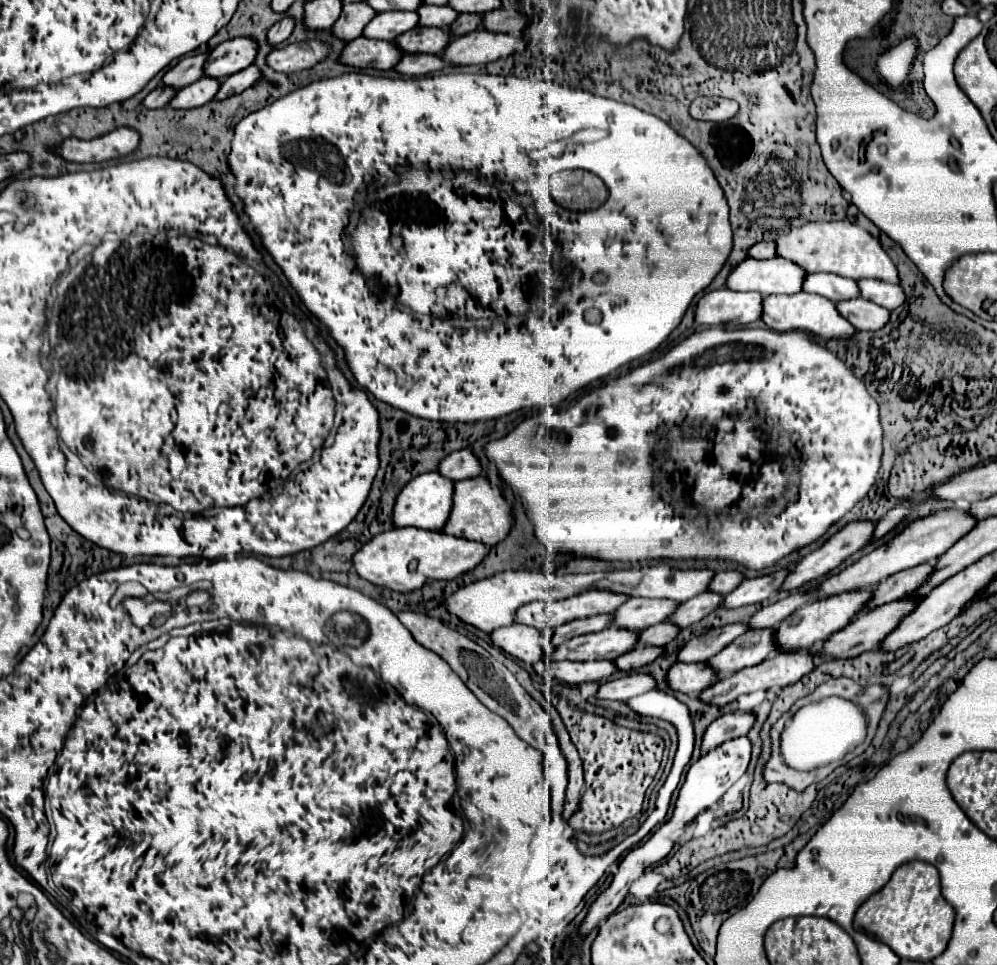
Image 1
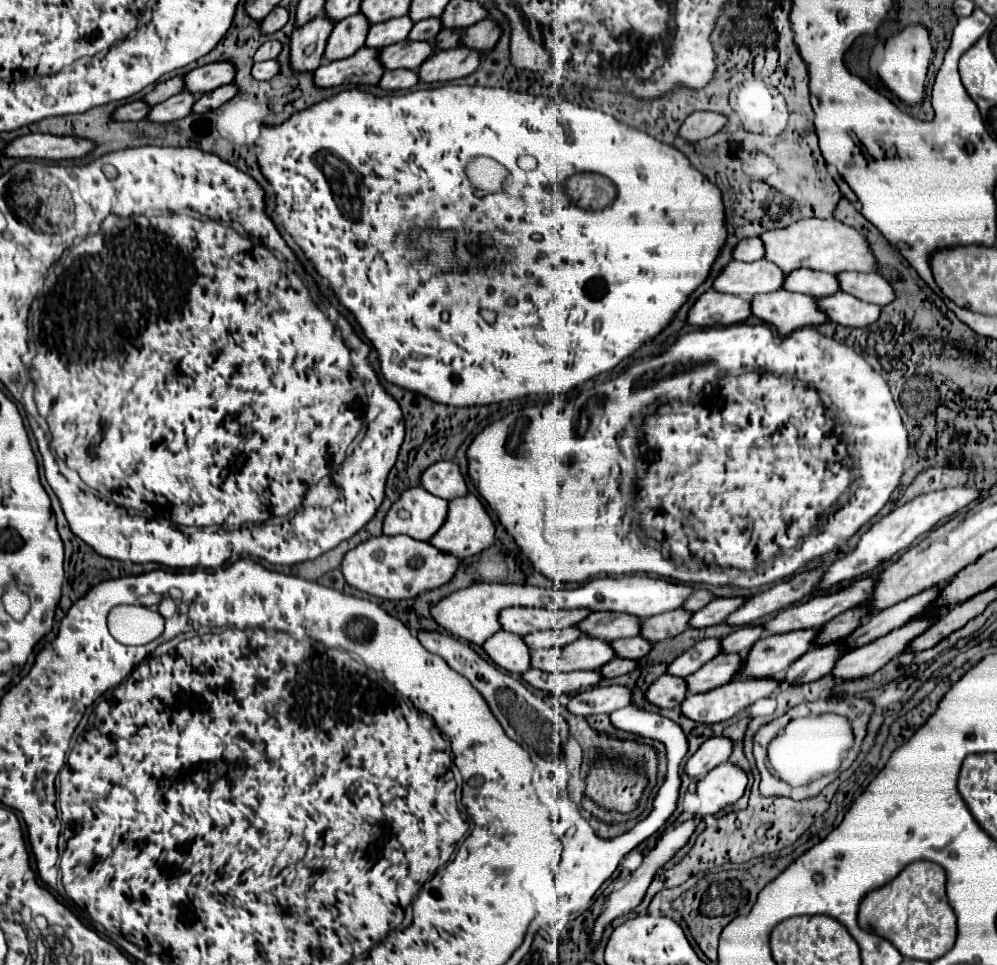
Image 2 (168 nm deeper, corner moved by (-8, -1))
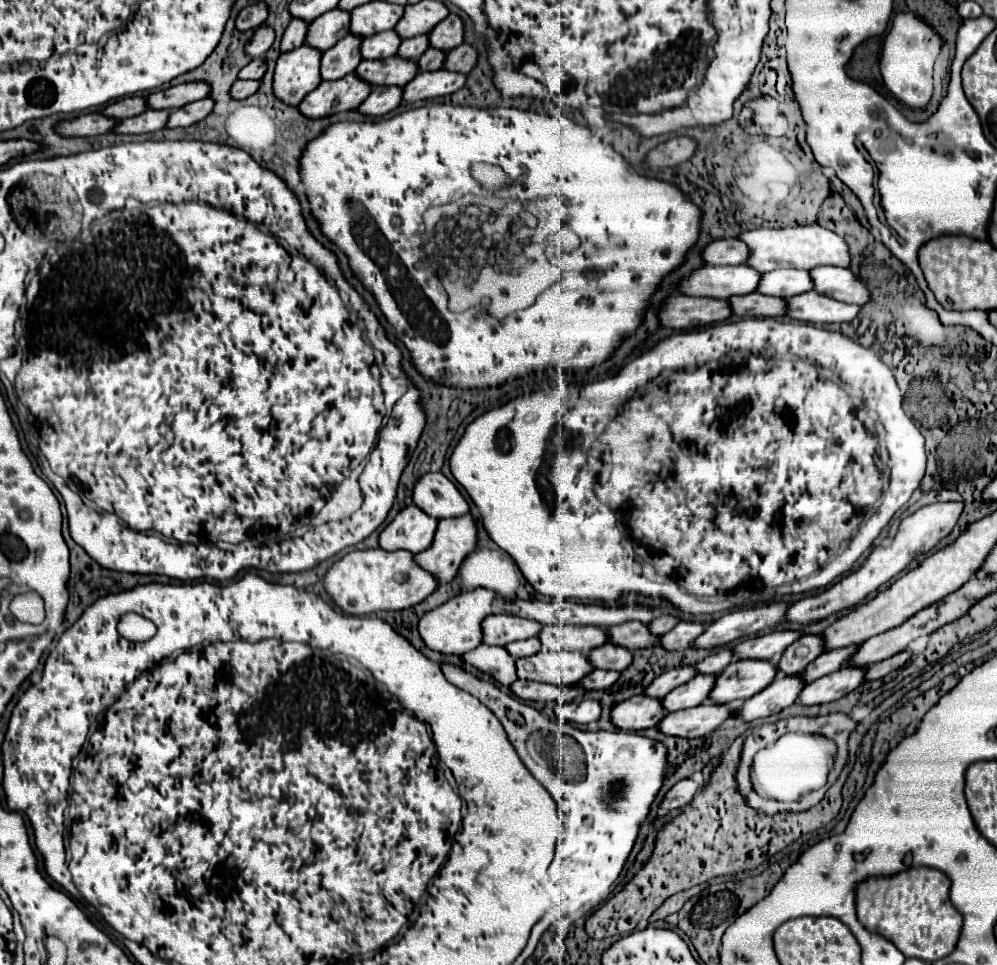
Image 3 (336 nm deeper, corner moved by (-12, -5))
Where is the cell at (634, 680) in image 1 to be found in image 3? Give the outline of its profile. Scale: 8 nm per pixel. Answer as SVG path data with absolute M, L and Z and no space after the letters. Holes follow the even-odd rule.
M572 700L568 704L556 704L554 710L566 724L590 724L600 718L600 702L596 700Z

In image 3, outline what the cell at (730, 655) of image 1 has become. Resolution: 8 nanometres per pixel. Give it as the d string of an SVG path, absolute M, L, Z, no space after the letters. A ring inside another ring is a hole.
M694 676L692 680L688 680L688 684L674 688L668 696L662 698L664 710L678 712L678 710L700 706L702 702L706 702L706 696L710 694L714 680L716 680L714 676Z

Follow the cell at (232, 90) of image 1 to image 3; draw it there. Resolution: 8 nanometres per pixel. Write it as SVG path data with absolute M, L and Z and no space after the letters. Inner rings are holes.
M202 98L198 102L192 104L184 104L182 108L176 108L170 112L166 128L184 128L184 126L192 126L196 122L200 122L202 118L206 118L212 112L214 102L210 98Z

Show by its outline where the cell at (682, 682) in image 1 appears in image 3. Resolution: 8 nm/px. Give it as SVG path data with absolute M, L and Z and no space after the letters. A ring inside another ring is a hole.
M640 694L640 696L632 696L632 698L616 704L614 710L610 712L610 720L618 730L640 732L646 728L654 728L662 720L664 714L666 712L664 712L660 700L652 700L644 694Z

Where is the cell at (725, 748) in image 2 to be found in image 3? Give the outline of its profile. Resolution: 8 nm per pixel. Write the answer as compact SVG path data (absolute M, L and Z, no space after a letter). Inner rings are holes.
M682 780L682 782L678 782L670 792L666 792L664 800L660 802L662 814L658 818L662 818L664 814L680 810L682 806L686 806L692 800L692 796L694 796L696 790L698 790L698 784L694 780Z

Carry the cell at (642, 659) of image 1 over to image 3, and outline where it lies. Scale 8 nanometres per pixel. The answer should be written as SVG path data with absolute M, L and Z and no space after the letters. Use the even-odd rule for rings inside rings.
M592 670L588 676L584 676L578 684L584 690L606 690L618 680L618 672L604 672L604 670Z

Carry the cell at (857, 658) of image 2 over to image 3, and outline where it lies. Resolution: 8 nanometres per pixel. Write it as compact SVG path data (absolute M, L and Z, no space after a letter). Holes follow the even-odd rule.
M842 666L840 670L814 680L812 684L804 686L804 692L800 692L800 698L796 702L800 706L816 706L816 704L828 704L834 702L854 688L858 688L864 682L864 668L848 668Z

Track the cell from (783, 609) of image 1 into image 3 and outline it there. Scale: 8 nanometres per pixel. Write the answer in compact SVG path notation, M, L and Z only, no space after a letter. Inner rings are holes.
M722 648L712 652L708 658L704 658L702 662L696 664L696 674L720 674L730 662L734 660L734 654L730 648Z

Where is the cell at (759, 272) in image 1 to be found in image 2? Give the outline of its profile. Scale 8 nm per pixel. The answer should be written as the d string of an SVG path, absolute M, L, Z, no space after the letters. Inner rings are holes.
M732 260L716 278L714 290L750 300L756 294L780 290L784 284L784 276L786 272L782 272L768 260L756 260L750 264Z

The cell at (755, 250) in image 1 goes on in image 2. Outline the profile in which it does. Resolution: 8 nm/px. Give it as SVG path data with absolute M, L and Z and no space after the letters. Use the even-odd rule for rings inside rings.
M760 238L740 240L740 244L734 248L734 260L756 262L762 258L764 258L764 242Z

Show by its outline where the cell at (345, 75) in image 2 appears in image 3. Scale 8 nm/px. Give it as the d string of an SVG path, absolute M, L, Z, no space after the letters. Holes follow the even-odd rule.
M348 74L334 82L322 82L298 106L308 118L326 118L338 112L358 108L370 94L370 84L364 84L356 74Z

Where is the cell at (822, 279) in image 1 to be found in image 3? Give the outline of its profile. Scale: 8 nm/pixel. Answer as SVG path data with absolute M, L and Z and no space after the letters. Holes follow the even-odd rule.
M772 270L772 272L764 272L760 278L760 288L756 288L756 292L766 294L766 296L778 296L778 298L786 298L786 296L796 296L802 292L812 290L812 280L808 276L806 270Z

